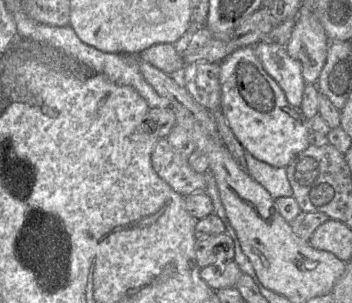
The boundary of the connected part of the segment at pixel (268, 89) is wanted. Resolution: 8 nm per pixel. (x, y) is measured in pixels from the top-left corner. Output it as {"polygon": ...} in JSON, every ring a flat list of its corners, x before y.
{"polygon":[[253,47,235,50,220,62,221,111,242,147,256,159,273,167,286,168,296,155,305,150,310,143,309,122,300,108,295,108,286,99,278,83,267,74]]}

